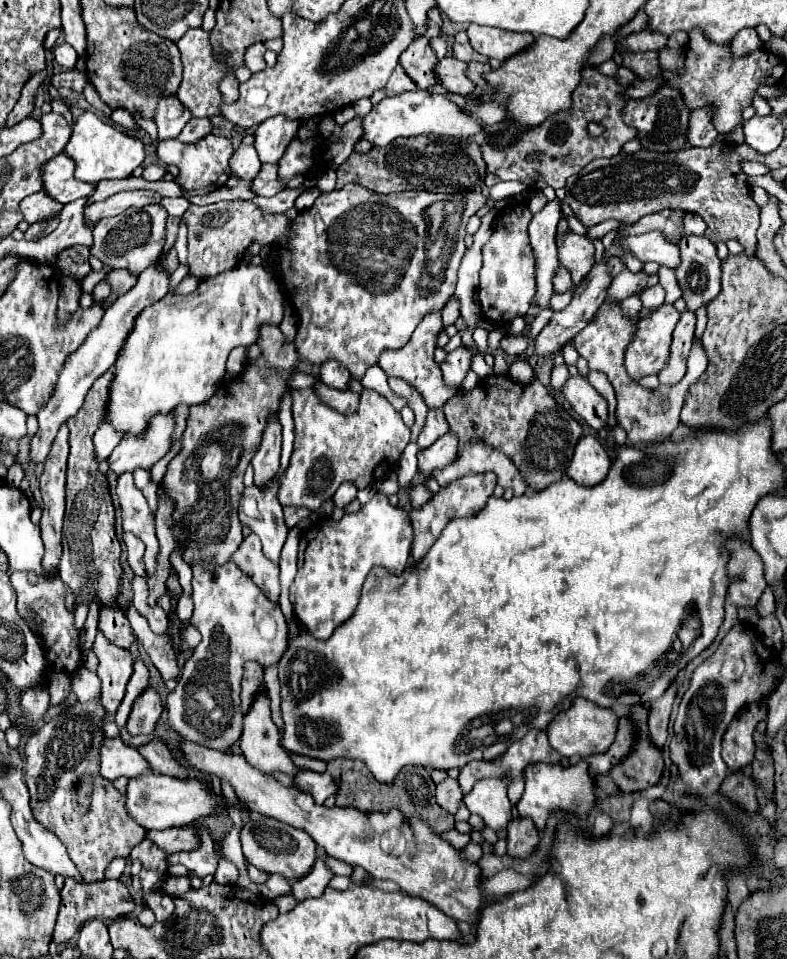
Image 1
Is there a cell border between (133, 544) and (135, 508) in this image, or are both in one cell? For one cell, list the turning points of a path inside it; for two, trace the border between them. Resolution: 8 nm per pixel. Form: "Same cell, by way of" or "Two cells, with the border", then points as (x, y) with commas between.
Two cells, with the border (125, 531), (135, 534), (146, 545), (146, 551), (143, 559), (147, 575)

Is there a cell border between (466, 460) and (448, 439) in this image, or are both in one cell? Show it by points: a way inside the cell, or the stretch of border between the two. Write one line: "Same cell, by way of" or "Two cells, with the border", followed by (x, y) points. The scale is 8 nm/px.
Two cells, with the border (433, 478), (434, 470), (445, 468), (446, 466), (448, 466), (448, 464), (451, 464), (456, 459), (456, 456), (459, 454), (459, 451)

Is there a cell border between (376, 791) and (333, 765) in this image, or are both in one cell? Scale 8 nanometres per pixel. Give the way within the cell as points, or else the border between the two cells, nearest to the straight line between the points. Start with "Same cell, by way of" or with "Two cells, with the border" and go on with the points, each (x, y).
Same cell, by way of (344, 773), (340, 766)

